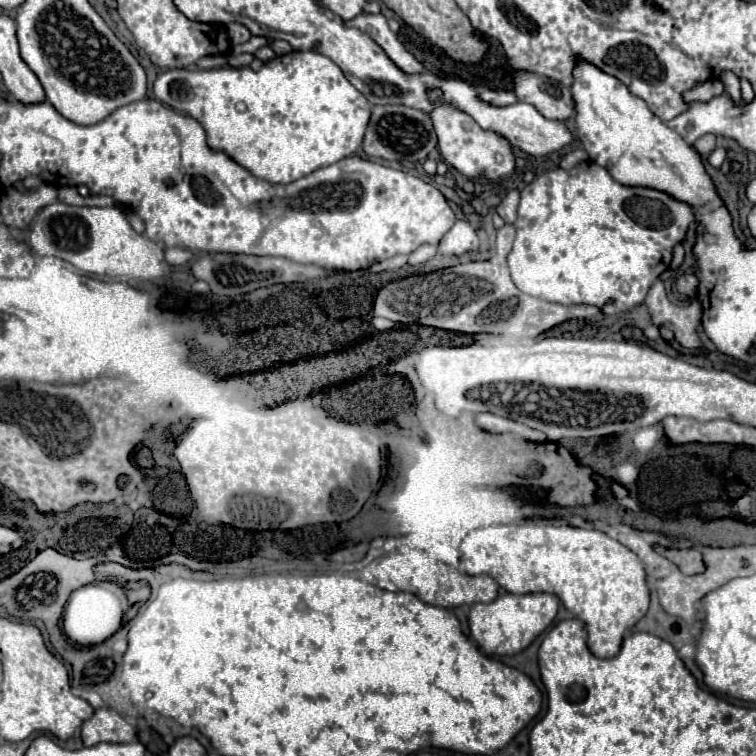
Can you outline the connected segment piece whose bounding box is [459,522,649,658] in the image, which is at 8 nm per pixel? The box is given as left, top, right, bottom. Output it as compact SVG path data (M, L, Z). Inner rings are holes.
M515 524L515 526L489 526L473 530L461 542L461 572L469 576L487 574L495 578L495 582L511 592L511 594L529 594L529 592L549 592L555 594L573 616L585 622L587 626L587 644L589 650L597 658L613 658L621 650L623 636L631 630L649 610L649 588L647 588L647 572L641 564L639 556L597 530L583 530L579 526L569 524Z

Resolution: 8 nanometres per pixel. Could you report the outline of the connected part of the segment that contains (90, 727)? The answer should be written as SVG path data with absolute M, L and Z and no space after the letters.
M97 708L95 714L81 726L81 738L85 746L99 742L131 742L135 738L135 730L115 710Z

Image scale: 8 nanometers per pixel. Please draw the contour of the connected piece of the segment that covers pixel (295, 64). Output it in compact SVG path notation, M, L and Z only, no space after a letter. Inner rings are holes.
M289 52L263 64L259 72L251 68L189 70L173 68L153 82L155 98L175 110L197 118L207 130L207 144L227 152L235 162L271 184L289 184L321 166L329 166L351 156L363 140L371 116L367 98L343 76L341 68L317 52Z

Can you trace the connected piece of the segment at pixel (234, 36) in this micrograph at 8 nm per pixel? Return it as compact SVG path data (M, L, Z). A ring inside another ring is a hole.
M229 24L227 26L227 34L229 34L231 46L233 44L245 44L251 38L251 32L245 26L241 26L241 24Z

